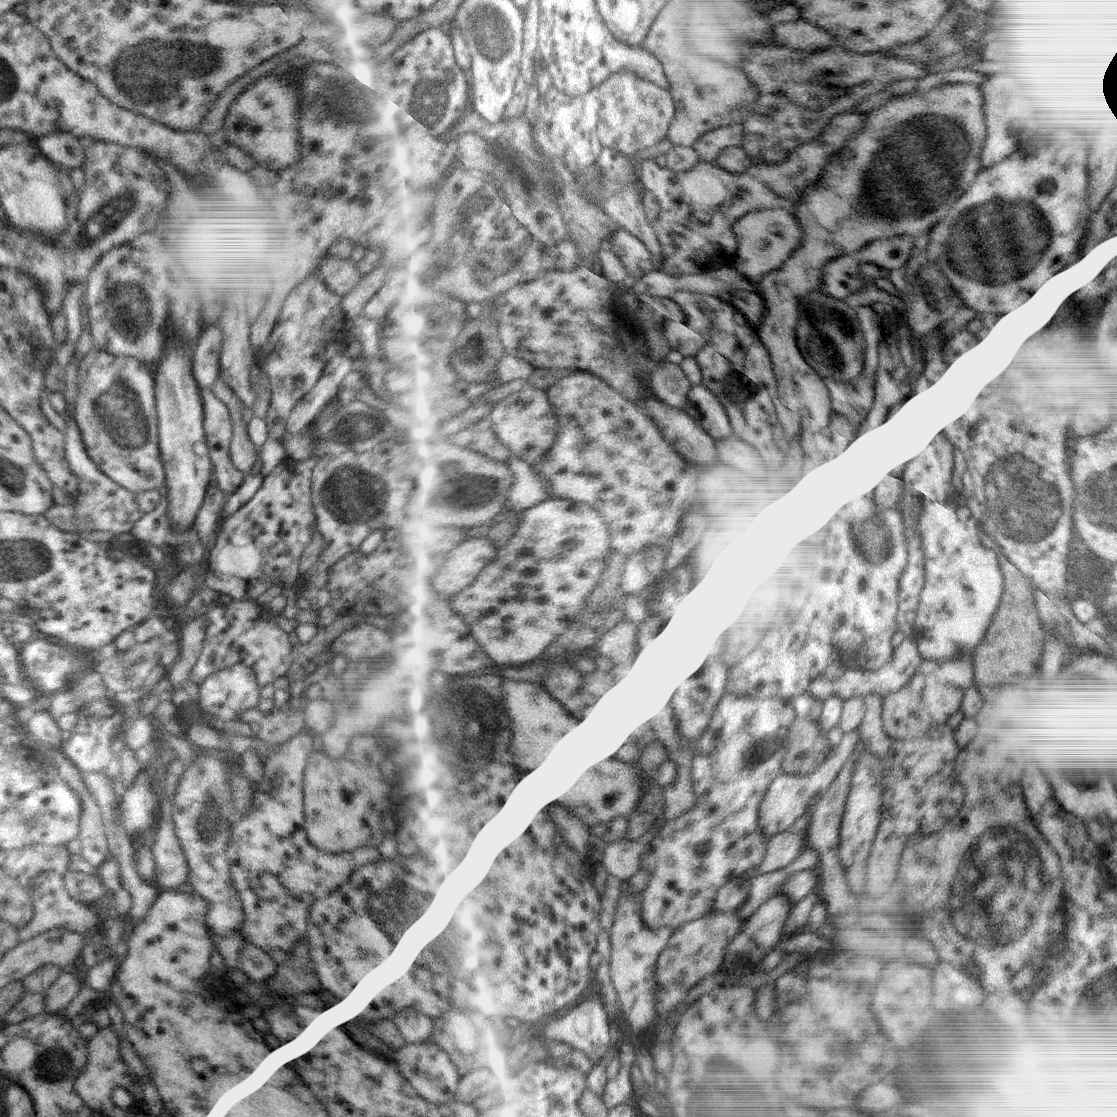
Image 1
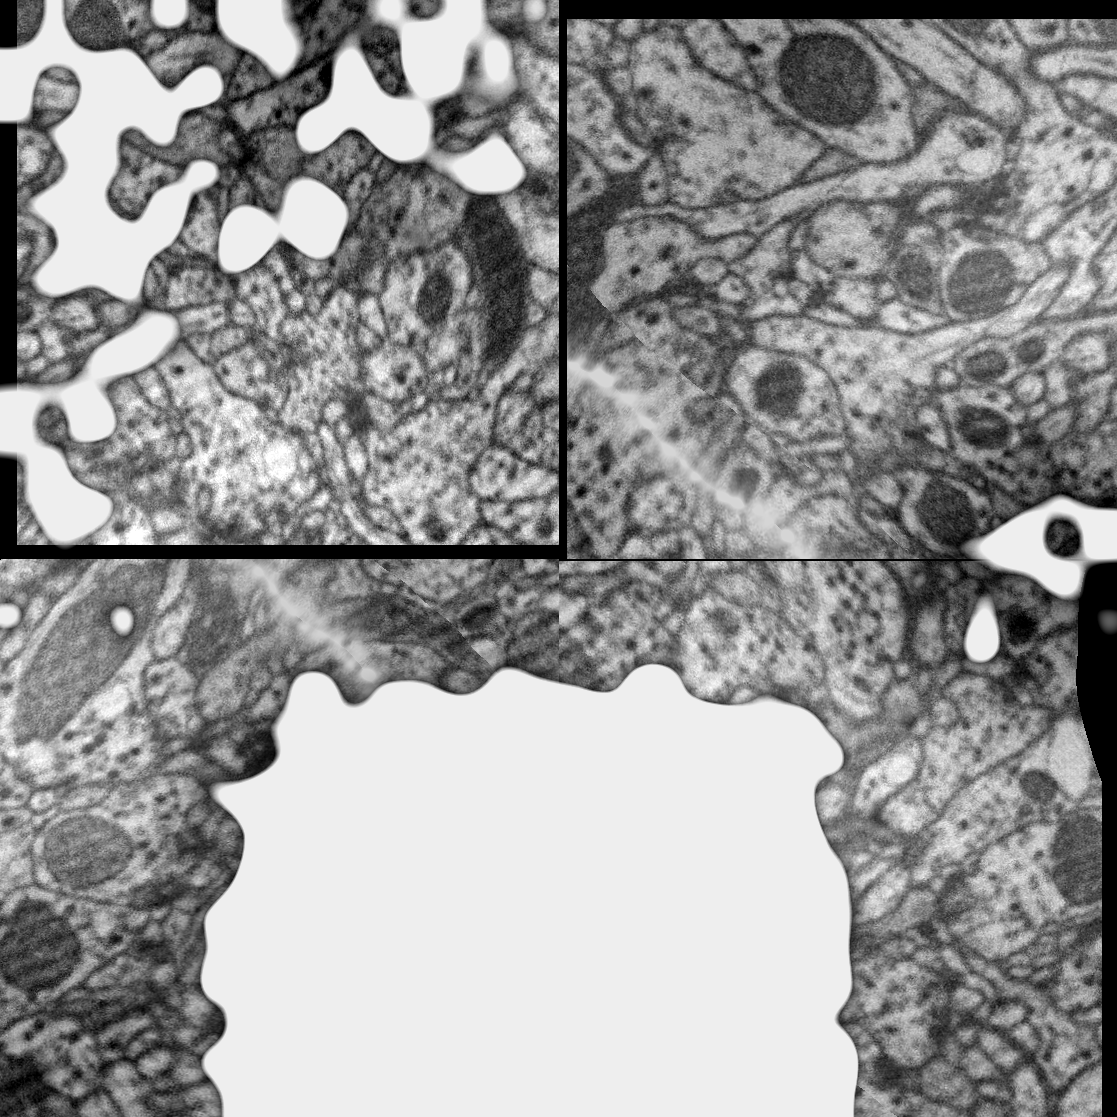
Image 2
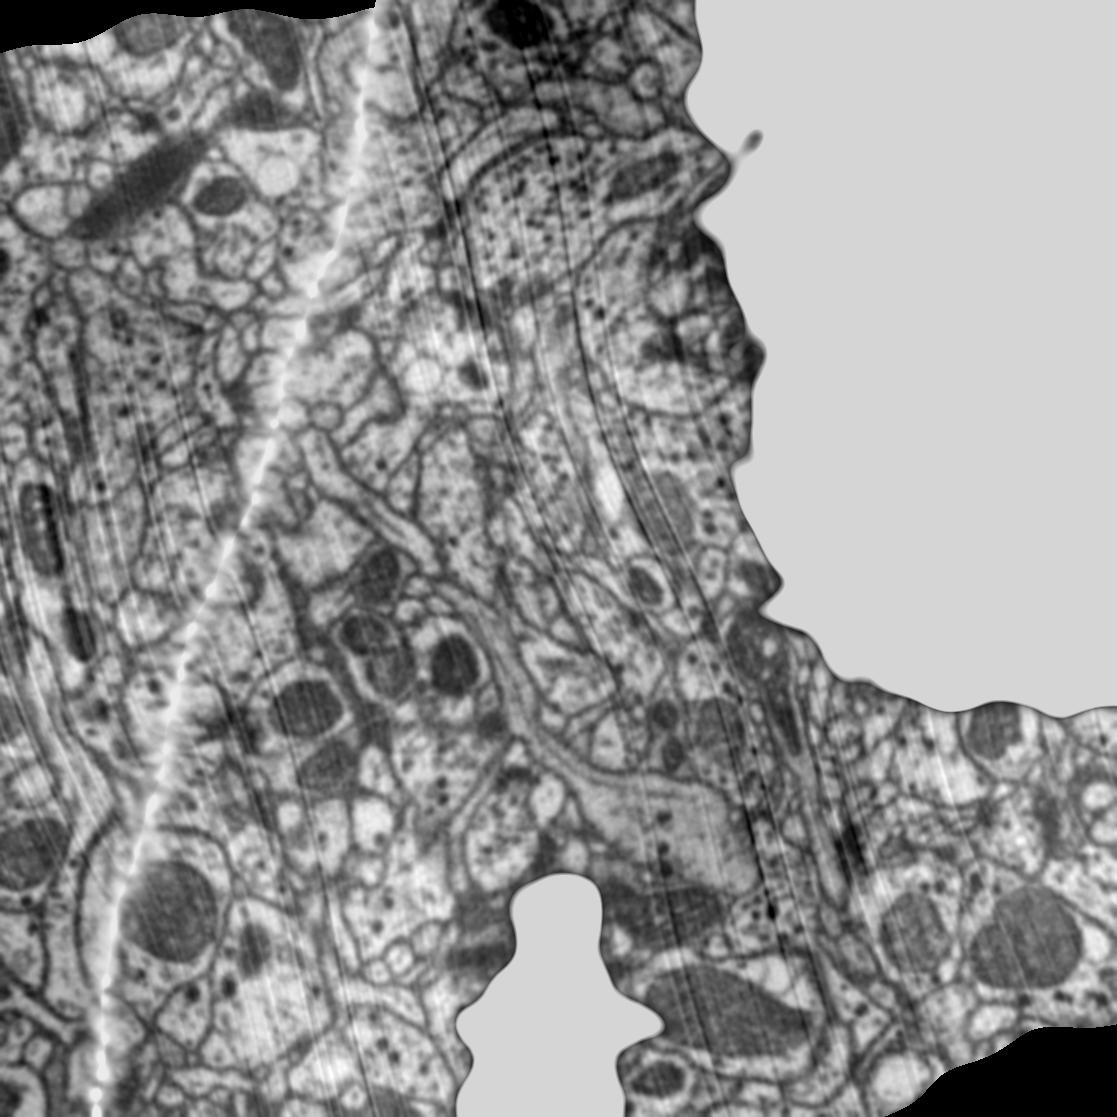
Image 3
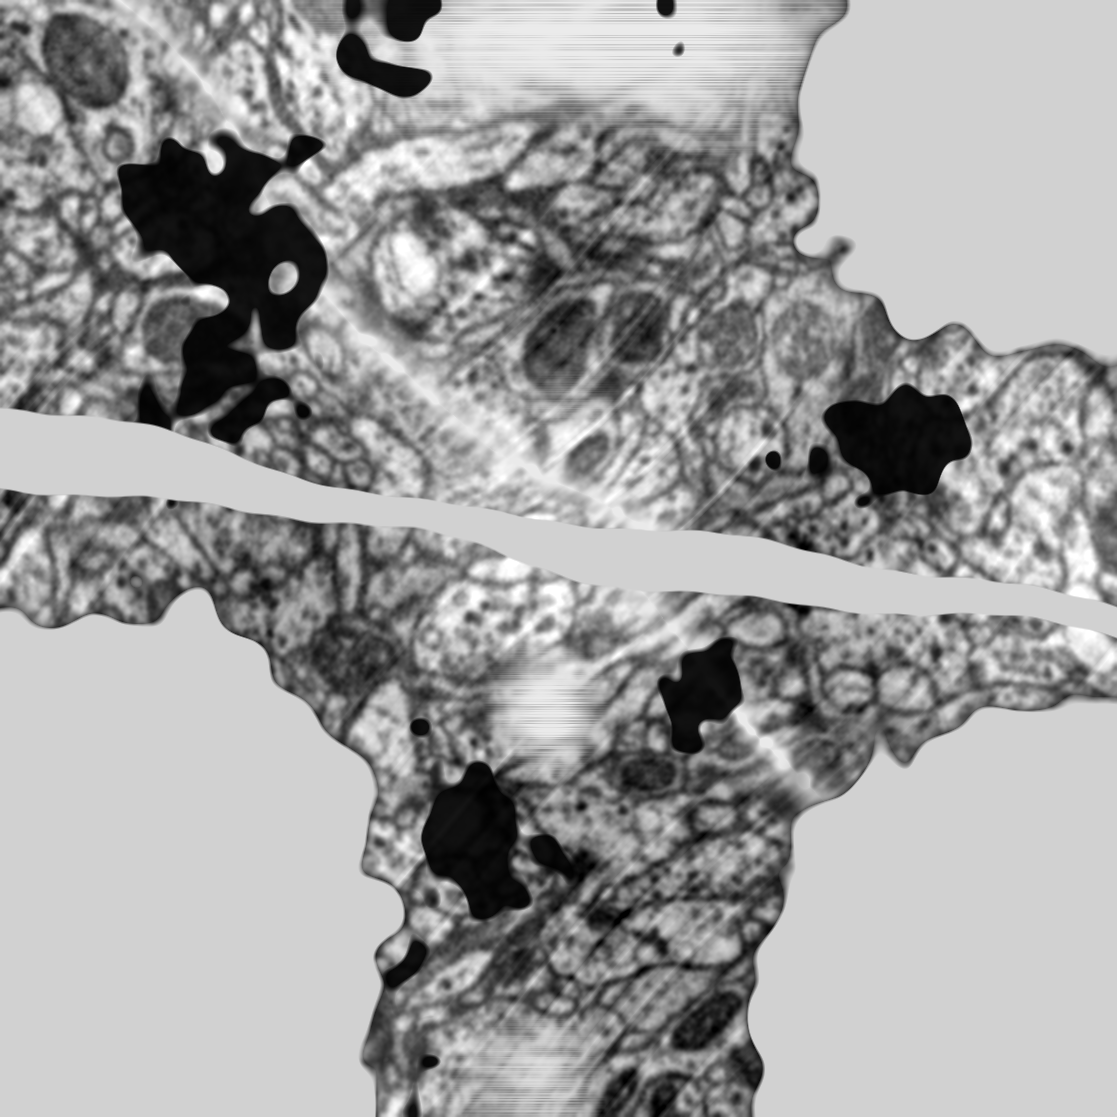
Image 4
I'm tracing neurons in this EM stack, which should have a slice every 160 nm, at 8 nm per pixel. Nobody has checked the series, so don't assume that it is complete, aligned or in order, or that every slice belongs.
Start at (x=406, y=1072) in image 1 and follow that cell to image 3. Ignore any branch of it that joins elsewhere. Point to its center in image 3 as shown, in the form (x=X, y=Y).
(x=644, y=80)

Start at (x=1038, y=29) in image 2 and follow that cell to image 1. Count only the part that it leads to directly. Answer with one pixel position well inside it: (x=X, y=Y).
(x=1091, y=416)

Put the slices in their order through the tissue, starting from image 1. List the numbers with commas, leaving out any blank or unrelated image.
1, 4, 3, 2

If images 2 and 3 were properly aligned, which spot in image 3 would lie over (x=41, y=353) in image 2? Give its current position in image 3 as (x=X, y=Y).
(x=408, y=594)

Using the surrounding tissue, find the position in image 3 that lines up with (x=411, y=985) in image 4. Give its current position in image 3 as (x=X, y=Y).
(x=241, y=332)

